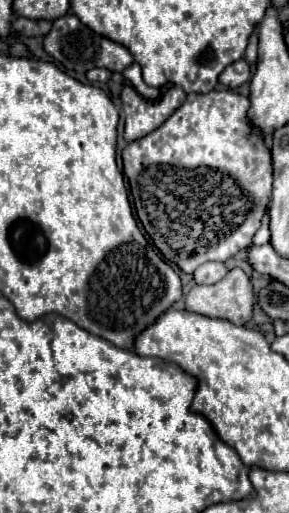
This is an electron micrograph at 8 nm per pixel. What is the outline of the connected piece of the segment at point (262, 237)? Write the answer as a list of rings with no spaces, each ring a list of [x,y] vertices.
[[[266,210],[264,218],[262,218],[262,226],[260,226],[260,230],[256,232],[256,236],[254,236],[254,244],[268,244],[268,242],[270,242],[268,222],[270,222],[270,218],[268,218],[268,210]]]

